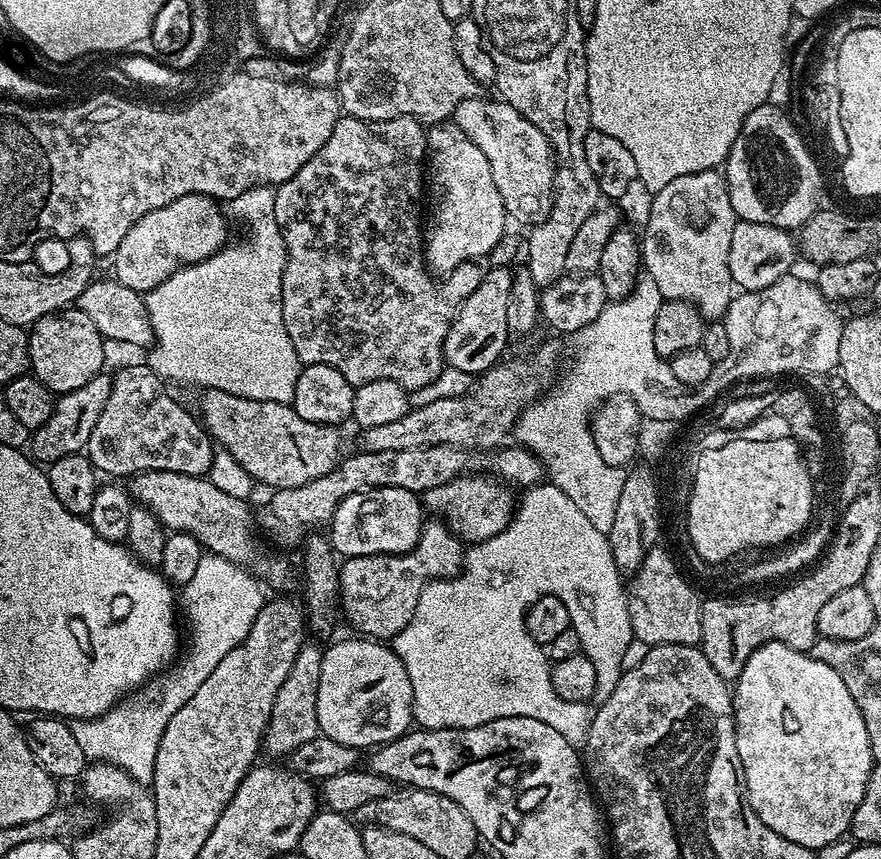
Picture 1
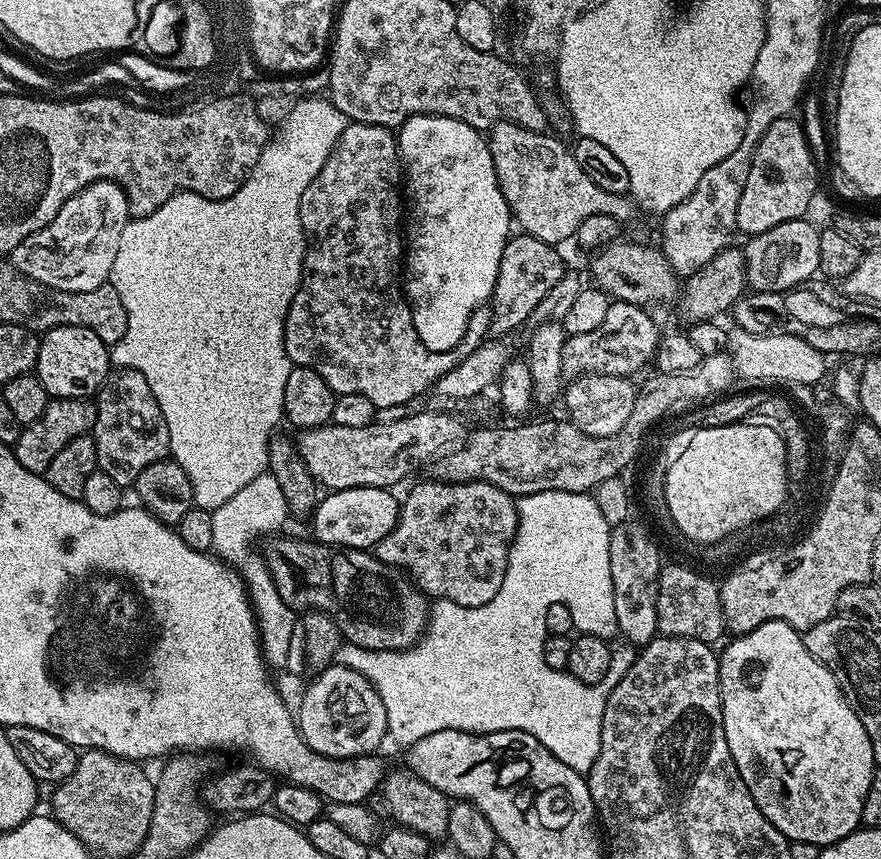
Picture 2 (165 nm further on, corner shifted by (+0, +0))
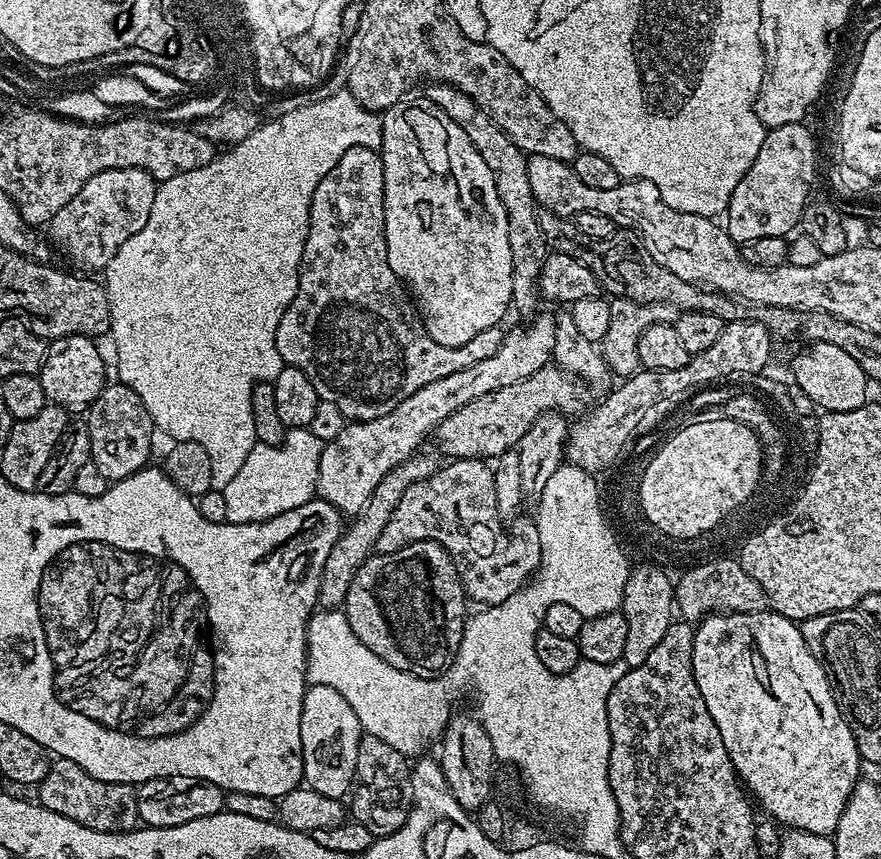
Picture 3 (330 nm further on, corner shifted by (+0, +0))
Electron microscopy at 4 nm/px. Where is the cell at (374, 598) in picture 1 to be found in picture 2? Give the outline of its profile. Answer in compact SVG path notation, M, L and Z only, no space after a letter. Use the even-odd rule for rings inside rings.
M427 479L422 481L421 484L414 485L409 490L408 497L403 497L400 505L400 516L396 520L394 530L390 530L390 534L386 534L386 538L382 538L374 545L374 555L382 562L392 564L394 567L407 572L417 588L429 598L458 602L458 606L466 606L467 608L486 606L486 602L490 602L494 598L494 594L498 594L498 589L502 586L502 578L506 578L508 552L512 548L512 541L516 538L516 527L518 526L516 500L506 490L498 490L498 486L490 486L481 480L471 480L470 482L462 482L461 484L449 484L446 480Z

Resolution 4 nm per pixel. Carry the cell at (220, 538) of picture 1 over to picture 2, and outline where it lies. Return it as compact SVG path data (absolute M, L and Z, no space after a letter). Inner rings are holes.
M272 538L267 541L268 549L262 552L262 559L268 565L268 570L274 578L274 586L278 586L278 594L282 594L282 602L286 602L286 606L290 606L294 610L315 610L317 612L325 612L330 614L330 618L334 618L334 622L338 626L341 637L347 643L357 644L363 648L370 650L386 650L387 652L403 652L404 649L412 647L421 636L424 635L428 627L428 613L430 611L429 597L417 588L411 576L407 572L394 567L392 564L382 562L371 551L361 550L359 548L341 548L335 544L321 544L315 539L308 540L276 540L280 538Z

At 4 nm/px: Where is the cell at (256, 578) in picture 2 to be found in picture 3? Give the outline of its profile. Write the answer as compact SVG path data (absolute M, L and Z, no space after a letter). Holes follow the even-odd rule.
M290 428L278 445L256 443L246 454L242 470L222 489L229 524L260 524L286 510L294 510L317 495L316 483L325 441L314 438L308 428Z

